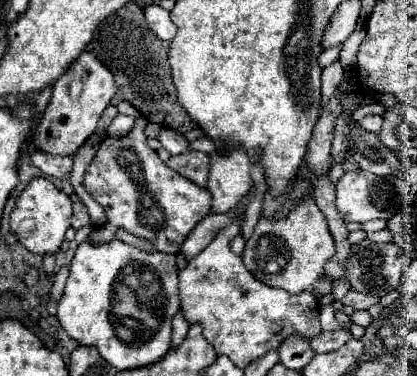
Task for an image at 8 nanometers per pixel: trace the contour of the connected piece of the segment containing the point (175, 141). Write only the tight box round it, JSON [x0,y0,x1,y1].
[158,129,188,155]

